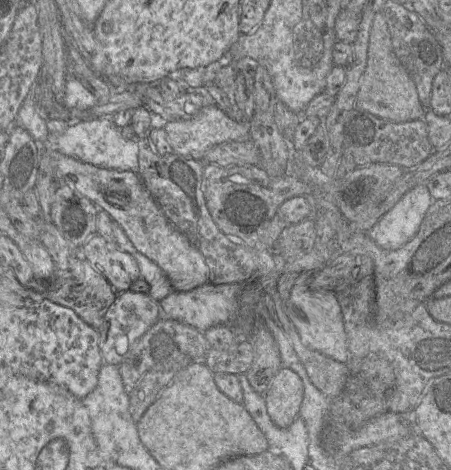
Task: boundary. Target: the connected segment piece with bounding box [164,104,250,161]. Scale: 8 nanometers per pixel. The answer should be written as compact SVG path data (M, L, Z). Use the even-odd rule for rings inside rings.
M215 104L202 108L191 119L166 121L164 129L174 153L197 161L202 161L205 153L215 145L229 141L243 142L250 139L249 125L237 122Z

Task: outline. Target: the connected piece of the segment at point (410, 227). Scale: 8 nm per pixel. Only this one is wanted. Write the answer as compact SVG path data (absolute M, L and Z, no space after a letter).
M426 184L412 188L372 227L369 237L384 250L405 246L417 234L434 201Z

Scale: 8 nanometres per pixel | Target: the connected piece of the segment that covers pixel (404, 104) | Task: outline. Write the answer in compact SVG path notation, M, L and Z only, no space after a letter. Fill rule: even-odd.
M382 10L376 13L372 23L367 65L361 78L355 108L395 123L422 119L426 112L419 100L414 81L393 50L387 20Z

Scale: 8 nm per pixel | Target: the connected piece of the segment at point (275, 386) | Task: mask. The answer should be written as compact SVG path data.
M282 367L264 398L274 424L279 428L287 428L299 416L304 398L303 381L296 372Z

